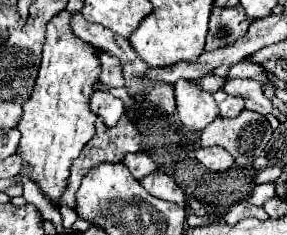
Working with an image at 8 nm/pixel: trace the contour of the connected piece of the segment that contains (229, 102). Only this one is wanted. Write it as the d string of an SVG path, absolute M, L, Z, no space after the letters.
M218 90L216 94L214 94L214 100L216 100L216 104L218 104L218 108L220 108L220 116L222 118L234 118L234 116L238 116L240 112L242 112L242 108L244 108L244 100L242 98L234 98L234 96L230 96L230 94L226 94L224 90Z

